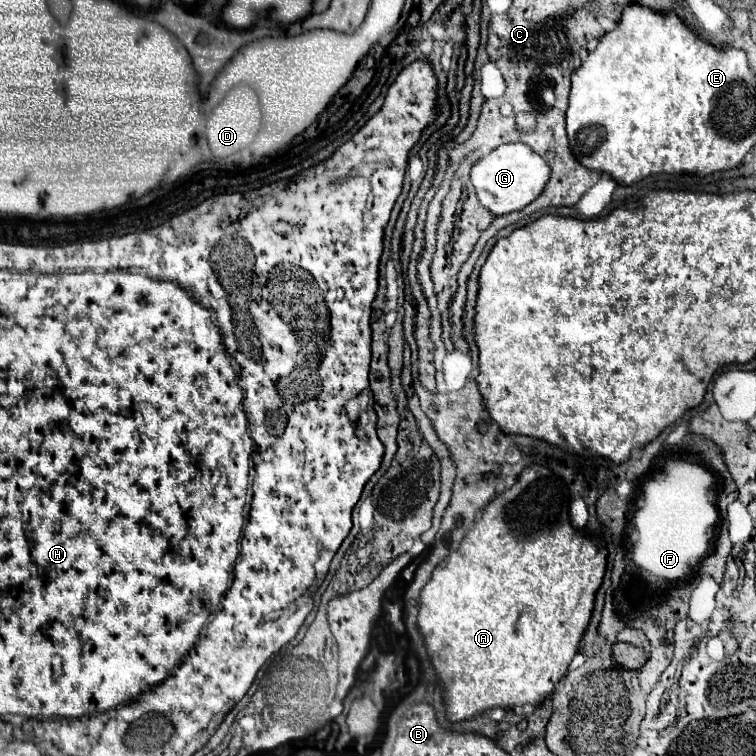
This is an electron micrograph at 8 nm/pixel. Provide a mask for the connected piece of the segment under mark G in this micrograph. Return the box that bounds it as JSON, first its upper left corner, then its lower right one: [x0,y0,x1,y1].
[470,142,550,216]

